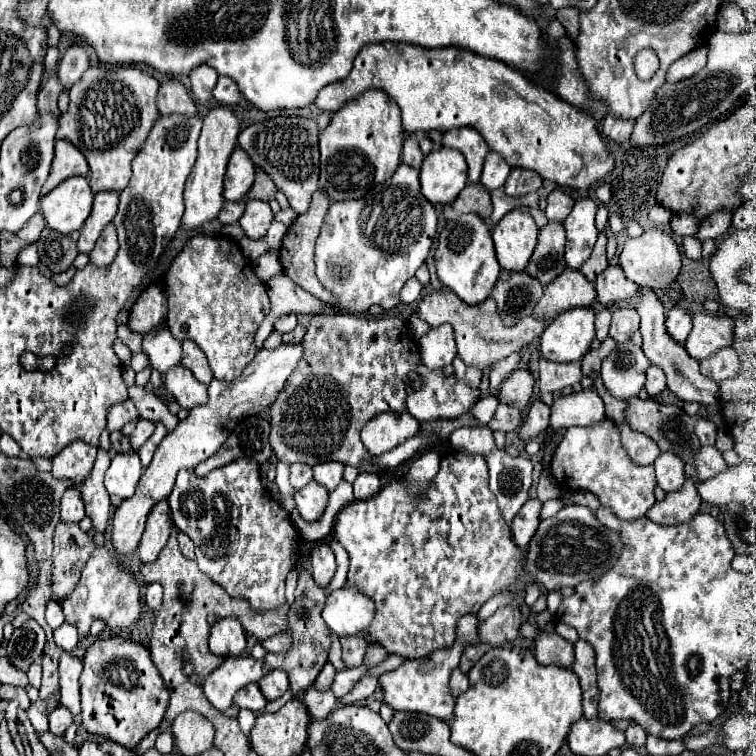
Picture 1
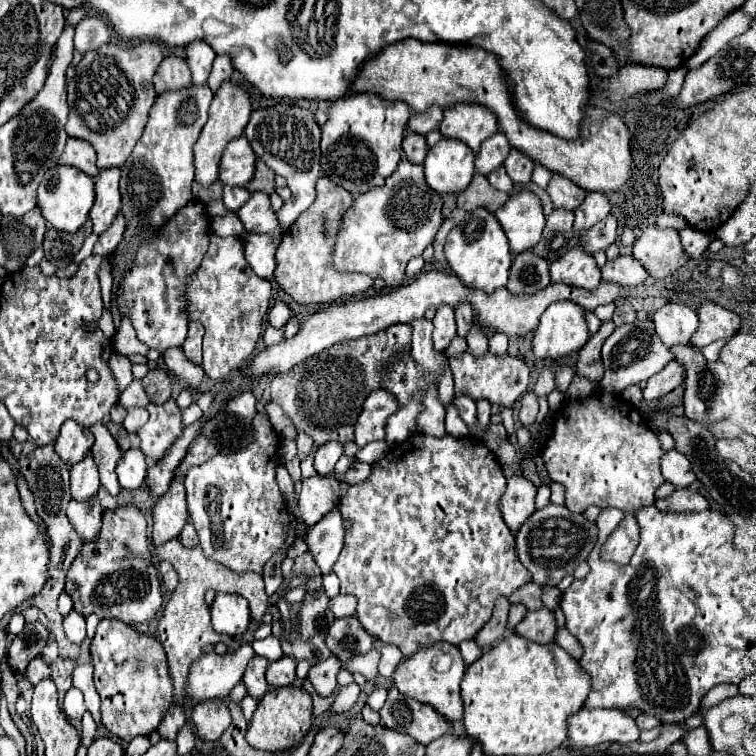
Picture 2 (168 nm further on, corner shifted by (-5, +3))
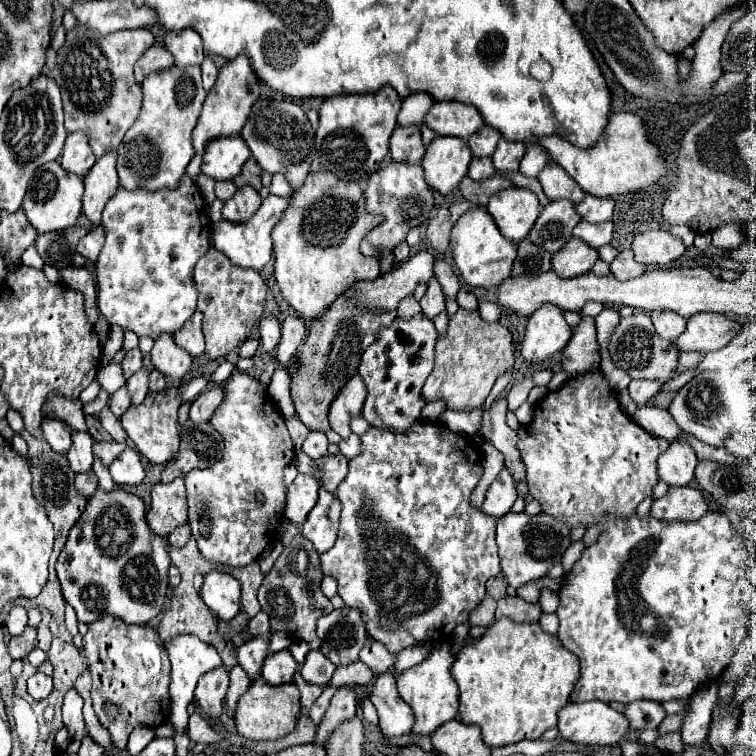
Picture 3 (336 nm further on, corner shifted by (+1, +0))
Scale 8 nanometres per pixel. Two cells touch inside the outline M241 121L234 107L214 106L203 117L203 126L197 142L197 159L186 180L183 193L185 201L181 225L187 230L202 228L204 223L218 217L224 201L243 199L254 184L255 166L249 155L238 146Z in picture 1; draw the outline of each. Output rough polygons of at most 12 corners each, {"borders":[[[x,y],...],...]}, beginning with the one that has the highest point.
{"borders":[[[234,107],[203,117],[181,225],[202,228],[224,206],[241,132]],[[240,146],[230,154],[223,182],[225,201],[243,199],[255,166]]]}

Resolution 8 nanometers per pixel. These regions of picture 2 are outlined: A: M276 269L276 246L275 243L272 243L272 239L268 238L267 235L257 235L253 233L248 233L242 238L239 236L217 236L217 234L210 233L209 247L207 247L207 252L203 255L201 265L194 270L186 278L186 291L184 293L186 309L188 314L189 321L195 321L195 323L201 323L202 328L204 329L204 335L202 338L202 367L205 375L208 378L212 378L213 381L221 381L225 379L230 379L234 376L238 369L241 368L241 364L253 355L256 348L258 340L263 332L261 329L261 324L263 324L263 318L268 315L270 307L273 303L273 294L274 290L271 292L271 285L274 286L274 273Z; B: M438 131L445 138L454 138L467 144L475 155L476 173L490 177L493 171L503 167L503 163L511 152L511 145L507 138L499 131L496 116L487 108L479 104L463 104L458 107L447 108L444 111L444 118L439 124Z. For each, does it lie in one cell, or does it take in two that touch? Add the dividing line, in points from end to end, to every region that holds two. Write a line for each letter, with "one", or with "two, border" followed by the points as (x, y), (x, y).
A: two, border (242, 238), (244, 257), (248, 265), (259, 275), (272, 280)
B: two, border (498, 131), (481, 144), (476, 155)

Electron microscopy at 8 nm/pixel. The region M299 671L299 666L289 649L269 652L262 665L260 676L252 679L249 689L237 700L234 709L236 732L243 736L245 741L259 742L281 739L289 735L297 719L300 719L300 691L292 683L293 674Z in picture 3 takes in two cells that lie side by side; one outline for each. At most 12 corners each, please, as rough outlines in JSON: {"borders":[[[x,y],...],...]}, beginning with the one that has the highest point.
{"borders":[[[289,649],[269,652],[260,676],[277,686],[292,682],[299,666]],[[252,679],[233,711],[245,741],[281,739],[300,719],[292,683]]]}

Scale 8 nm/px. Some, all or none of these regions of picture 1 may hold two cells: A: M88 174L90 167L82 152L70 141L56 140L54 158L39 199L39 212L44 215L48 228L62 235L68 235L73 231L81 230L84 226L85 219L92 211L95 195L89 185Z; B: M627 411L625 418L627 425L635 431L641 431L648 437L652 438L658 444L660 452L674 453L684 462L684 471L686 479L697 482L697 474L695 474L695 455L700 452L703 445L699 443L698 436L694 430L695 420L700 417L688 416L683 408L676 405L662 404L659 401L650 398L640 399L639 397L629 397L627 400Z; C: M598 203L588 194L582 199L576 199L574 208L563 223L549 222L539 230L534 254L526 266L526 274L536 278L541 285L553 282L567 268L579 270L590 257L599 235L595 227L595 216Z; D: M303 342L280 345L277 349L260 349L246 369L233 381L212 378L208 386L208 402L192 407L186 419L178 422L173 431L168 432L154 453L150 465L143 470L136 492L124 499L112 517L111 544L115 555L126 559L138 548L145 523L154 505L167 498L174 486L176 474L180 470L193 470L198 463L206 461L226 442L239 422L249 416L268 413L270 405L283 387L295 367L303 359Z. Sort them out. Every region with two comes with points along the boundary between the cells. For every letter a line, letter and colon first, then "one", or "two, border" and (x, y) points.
A: two, border (86, 177), (83, 175), (71, 176), (41, 195)
B: one
C: two, border (563, 223), (562, 226), (566, 237), (563, 256), (568, 266)
D: one

